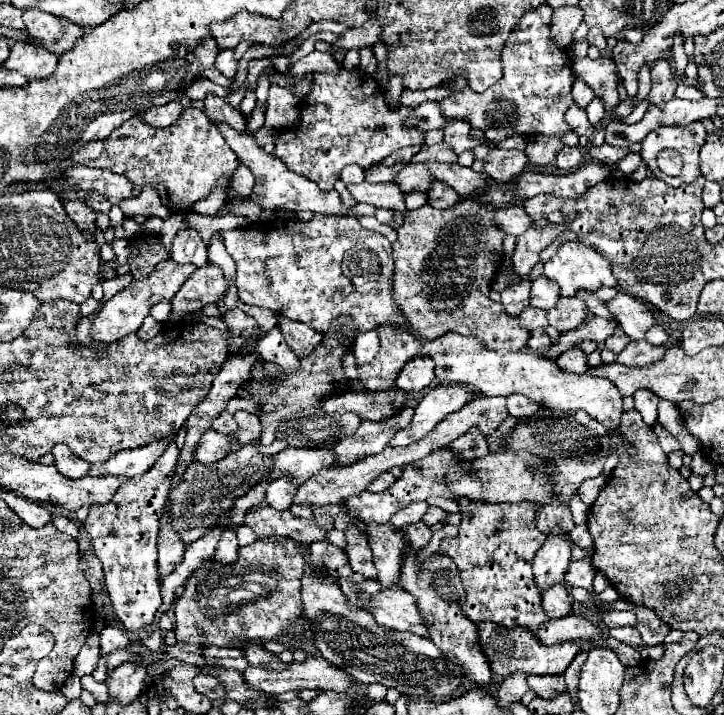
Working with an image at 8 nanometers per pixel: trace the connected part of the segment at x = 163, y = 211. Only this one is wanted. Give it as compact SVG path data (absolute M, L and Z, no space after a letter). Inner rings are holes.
M146 187L140 197L128 197L120 201L118 207L128 215L148 215L148 217L154 215L164 221L170 217L169 209L160 205L160 199L152 187Z

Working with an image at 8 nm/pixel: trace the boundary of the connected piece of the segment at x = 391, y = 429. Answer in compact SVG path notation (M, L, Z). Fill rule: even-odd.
M404 409L402 413L386 419L386 421L362 421L362 425L356 429L356 433L342 437L334 449L332 449L332 457L334 457L334 465L350 465L356 463L368 455L376 455L380 451L384 451L388 439L392 439L392 435L398 429L408 427L408 423L412 421L414 411L412 409Z

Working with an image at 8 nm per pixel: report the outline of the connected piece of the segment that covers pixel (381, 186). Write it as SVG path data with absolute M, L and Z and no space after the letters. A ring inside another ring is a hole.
M364 181L364 183L352 185L348 189L358 203L370 203L374 207L400 211L402 215L408 213L406 203L404 203L404 193L400 191L400 187L396 187L396 183L368 183L368 181Z

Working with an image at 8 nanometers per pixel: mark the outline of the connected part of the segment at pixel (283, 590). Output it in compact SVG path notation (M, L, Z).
M272 537L258 539L248 547L240 549L240 557L232 567L222 563L208 563L196 571L192 579L188 579L184 595L178 599L174 607L176 619L176 639L178 643L188 645L218 645L218 647L236 647L242 641L280 641L290 645L294 635L290 633L290 625L302 615L302 599L300 599L300 579L304 573L304 557L306 549L290 537Z

